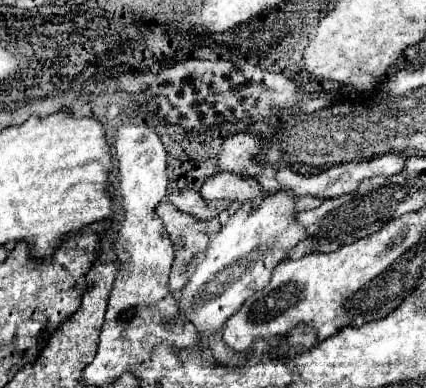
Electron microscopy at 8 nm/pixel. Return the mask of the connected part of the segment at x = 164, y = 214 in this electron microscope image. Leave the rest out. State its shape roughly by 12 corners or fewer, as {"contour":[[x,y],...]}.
{"contour":[[160,202],[156,214],[176,250],[170,290],[184,288],[188,268],[210,238],[220,232],[218,218],[198,220],[170,202]]}

